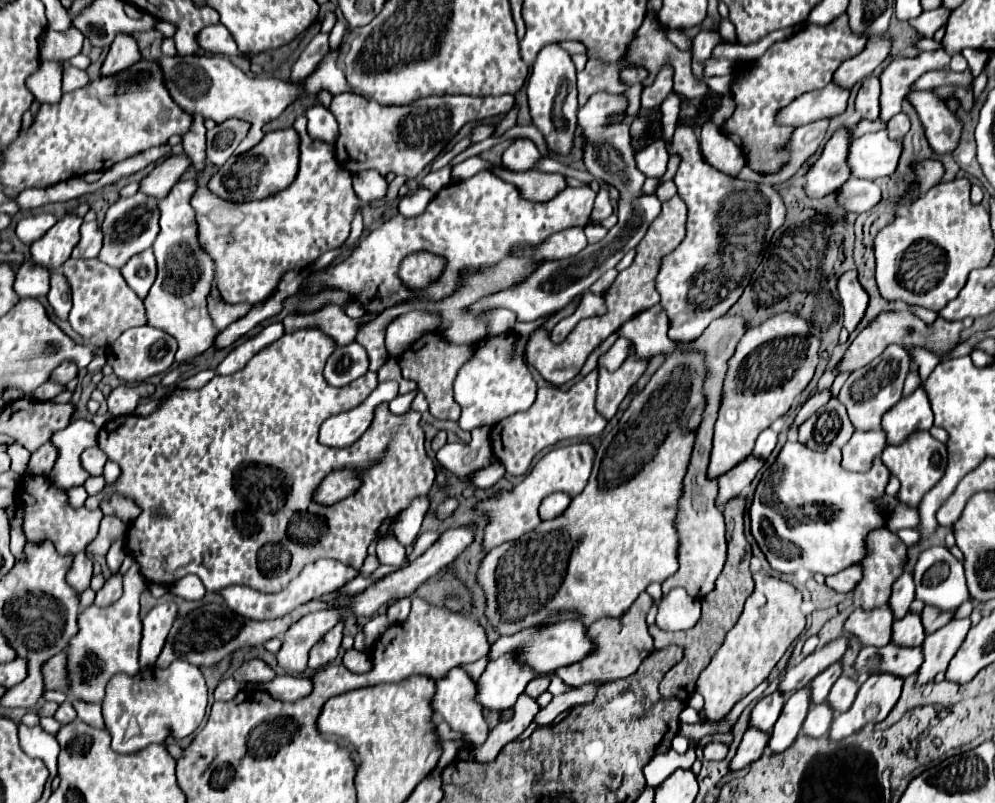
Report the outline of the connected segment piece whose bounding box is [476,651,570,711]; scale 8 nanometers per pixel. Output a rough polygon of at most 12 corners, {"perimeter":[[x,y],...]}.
{"perimeter":[[506,653],[478,679],[478,703],[512,709],[526,685],[550,679],[552,695],[570,691],[556,675],[536,673]]}

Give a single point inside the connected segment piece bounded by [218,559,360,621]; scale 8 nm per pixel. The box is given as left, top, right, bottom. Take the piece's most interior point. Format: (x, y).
(320, 578)

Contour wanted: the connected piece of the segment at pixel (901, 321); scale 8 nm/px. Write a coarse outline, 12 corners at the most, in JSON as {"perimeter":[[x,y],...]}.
{"perimeter":[[910,311],[880,313],[848,347],[842,371],[856,371],[898,343],[941,356],[972,325]]}

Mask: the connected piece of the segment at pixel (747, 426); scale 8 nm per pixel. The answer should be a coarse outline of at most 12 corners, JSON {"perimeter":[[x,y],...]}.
{"perimeter":[[798,313],[752,327],[724,381],[708,475],[752,453],[812,381]]}

